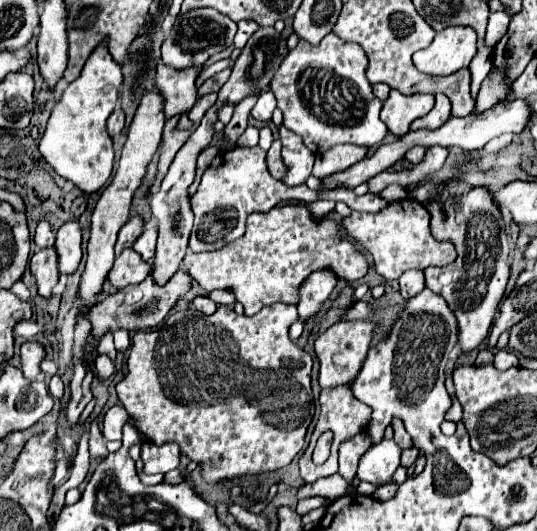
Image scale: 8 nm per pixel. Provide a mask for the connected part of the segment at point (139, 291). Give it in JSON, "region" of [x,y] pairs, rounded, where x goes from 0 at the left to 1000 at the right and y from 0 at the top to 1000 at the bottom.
{"region":[[[333,505],[307,539],[296,539],[285,527],[285,516],[277,516],[263,535],[236,539],[229,546],[218,546],[214,554],[196,557],[166,588],[155,591],[169,606],[166,648],[184,644],[196,629],[218,625],[218,621],[255,621],[255,618],[259,621],[281,621],[281,618],[289,618],[292,610],[304,606],[304,599],[330,573],[330,565],[352,550],[352,542],[356,542],[356,520]]]}

